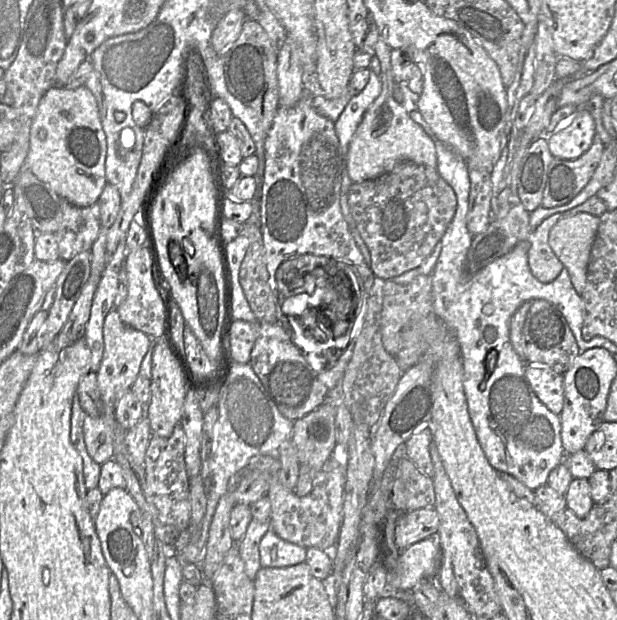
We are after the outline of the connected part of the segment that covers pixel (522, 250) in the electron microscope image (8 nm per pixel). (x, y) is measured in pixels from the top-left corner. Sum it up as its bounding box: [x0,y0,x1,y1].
[409,110,590,491]

